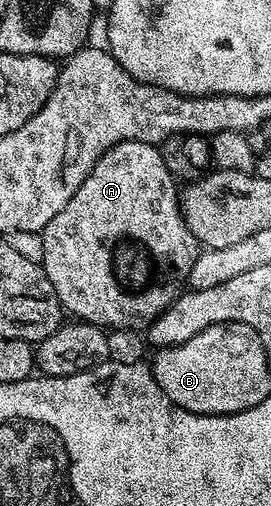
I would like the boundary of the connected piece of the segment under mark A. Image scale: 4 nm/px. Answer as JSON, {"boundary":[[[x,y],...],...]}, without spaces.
{"boundary":[[[120,142],[116,146],[111,146],[106,153],[94,164],[94,168],[82,180],[78,192],[70,196],[70,204],[46,224],[42,231],[42,248],[44,249],[43,268],[50,284],[54,284],[54,292],[58,292],[58,300],[65,311],[72,313],[73,319],[82,322],[93,322],[95,326],[111,328],[113,330],[134,330],[137,328],[147,328],[147,326],[158,317],[175,298],[180,297],[188,281],[188,273],[194,264],[198,253],[198,243],[196,237],[190,232],[190,228],[184,222],[184,213],[180,210],[180,195],[177,179],[162,164],[159,145],[151,146],[145,142]]]}

